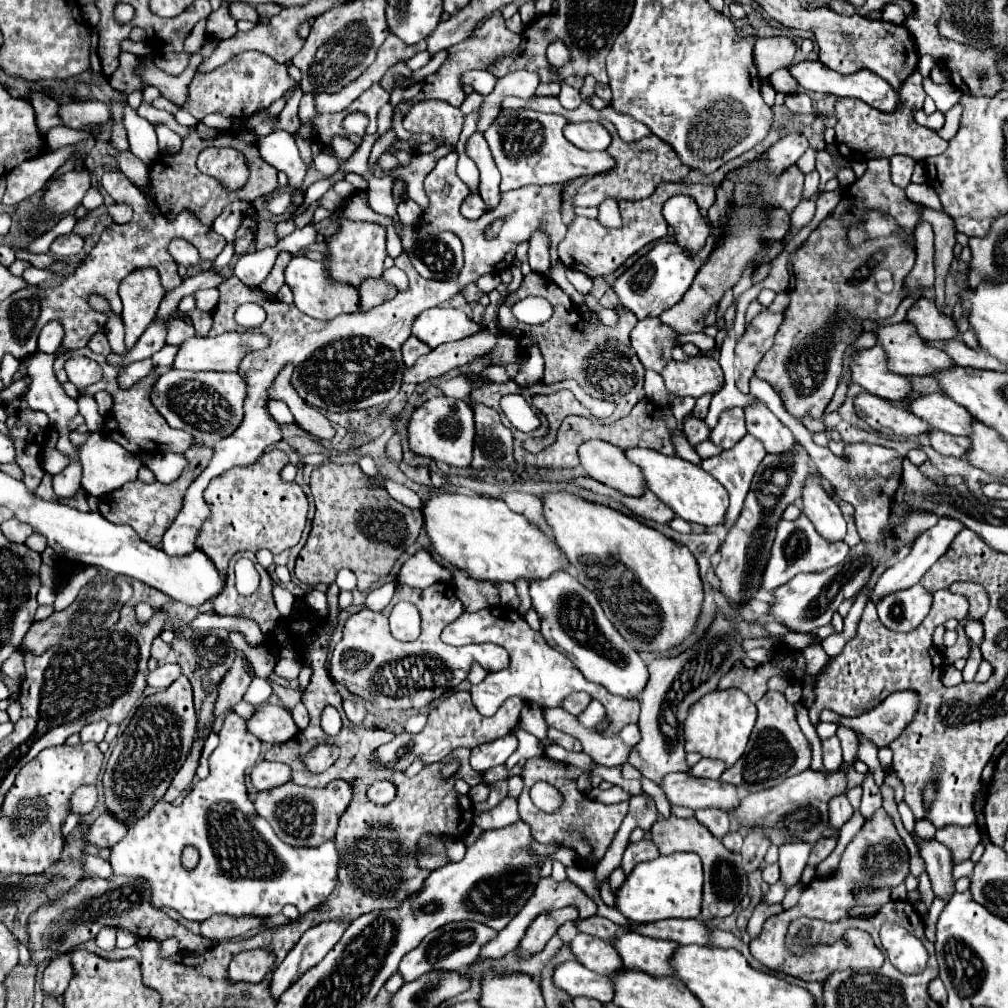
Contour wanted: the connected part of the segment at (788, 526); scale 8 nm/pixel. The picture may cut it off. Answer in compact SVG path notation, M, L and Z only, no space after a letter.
M804 513L796 521L780 519L778 529L776 529L776 539L774 539L774 545L770 551L770 561L762 575L762 589L774 591L776 587L788 583L798 573L826 571L826 569L838 565L848 555L848 549L850 547L846 543L828 543L826 539L822 539Z

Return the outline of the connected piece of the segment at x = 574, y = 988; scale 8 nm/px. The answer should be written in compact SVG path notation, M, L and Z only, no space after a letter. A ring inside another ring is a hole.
M566 961L554 971L554 983L564 989L570 997L598 999L600 1003L610 1003L614 997L614 987L610 977L598 975L578 961Z

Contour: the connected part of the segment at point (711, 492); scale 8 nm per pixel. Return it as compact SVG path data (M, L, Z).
M628 449L626 455L632 463L636 463L644 471L650 491L668 507L672 507L678 517L682 517L688 523L704 525L706 529L724 525L724 517L728 509L728 493L702 467L692 465L680 457L668 457L650 449Z

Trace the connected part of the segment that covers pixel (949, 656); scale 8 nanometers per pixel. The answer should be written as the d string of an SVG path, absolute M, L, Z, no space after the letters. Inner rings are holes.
M966 621L958 623L958 629L956 629L958 641L952 647L944 649L944 657L948 663L954 663L956 659L968 659L968 655L970 655L970 639L964 633L964 625L966 625Z

